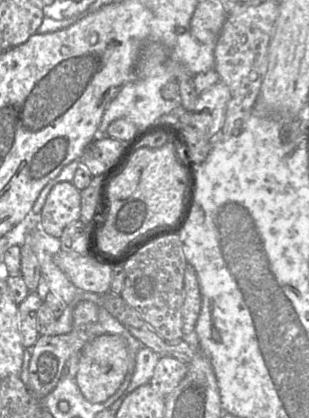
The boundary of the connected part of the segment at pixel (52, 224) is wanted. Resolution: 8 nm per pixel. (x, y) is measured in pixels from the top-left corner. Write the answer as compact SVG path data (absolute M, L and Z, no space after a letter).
M71 182L57 183L50 191L40 213L43 230L60 238L64 229L79 220L81 194Z

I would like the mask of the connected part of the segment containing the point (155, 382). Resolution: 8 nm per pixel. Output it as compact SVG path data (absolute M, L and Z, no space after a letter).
M161 356L155 366L150 385L166 397L180 384L188 372L188 365L171 356Z

